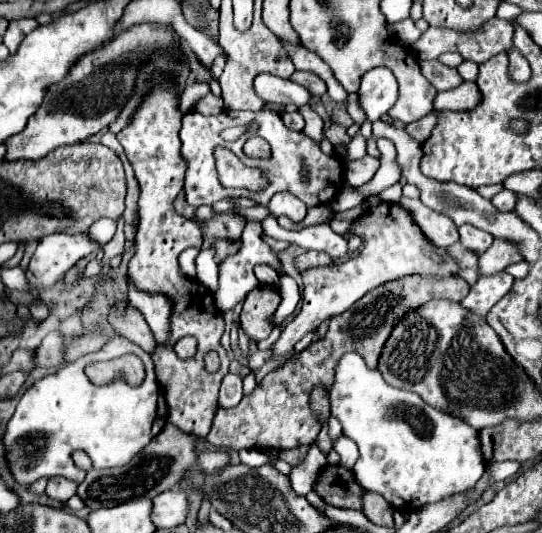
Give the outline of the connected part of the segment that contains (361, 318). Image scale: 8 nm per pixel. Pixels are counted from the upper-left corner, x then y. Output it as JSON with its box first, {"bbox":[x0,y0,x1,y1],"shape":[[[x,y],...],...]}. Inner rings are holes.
{"bbox":[207,276,469,450],"shape":[[[405,276],[369,290],[355,306],[351,306],[351,310],[331,318],[325,338],[311,342],[295,360],[287,360],[283,366],[269,372],[235,408],[219,408],[213,428],[207,434],[207,442],[223,450],[289,450],[303,444],[309,446],[321,430],[321,424],[309,410],[309,392],[315,384],[331,384],[335,362],[345,352],[359,352],[367,366],[377,368],[385,340],[405,314],[435,298],[445,296],[445,300],[461,302],[467,294],[469,284],[461,276]]]}

